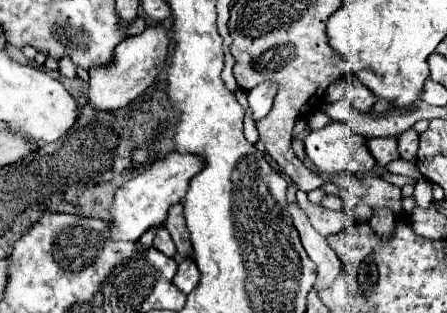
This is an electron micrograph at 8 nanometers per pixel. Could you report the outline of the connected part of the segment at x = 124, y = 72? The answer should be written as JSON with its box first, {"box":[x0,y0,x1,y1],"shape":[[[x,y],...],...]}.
{"box":[90,17,172,109],"shape":[[[172,17],[158,23],[156,27],[148,27],[144,33],[124,39],[114,53],[114,61],[106,67],[90,69],[90,105],[96,109],[120,109],[142,95],[162,71],[168,59],[168,29],[172,27]]]}

